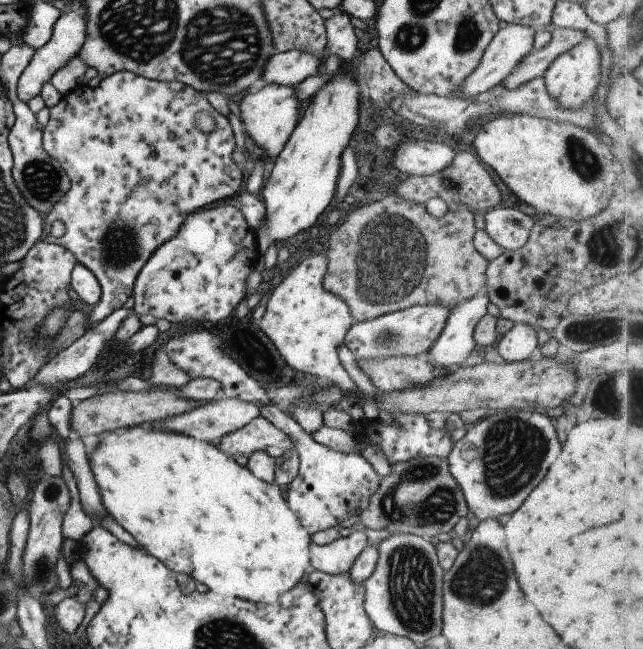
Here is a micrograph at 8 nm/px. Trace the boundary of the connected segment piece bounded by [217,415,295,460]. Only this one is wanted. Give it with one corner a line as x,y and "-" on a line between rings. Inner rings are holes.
261,415
234,433
226,434
217,444
217,448
232,459
240,455
248,458
255,451
264,451
276,460
293,447
291,439

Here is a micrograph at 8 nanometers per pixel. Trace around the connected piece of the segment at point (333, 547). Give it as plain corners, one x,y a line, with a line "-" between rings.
351,524
349,531
344,533
335,542
328,545
316,545
314,542
309,547
309,562
313,569
328,575
348,573
360,554
367,548
366,530
357,524

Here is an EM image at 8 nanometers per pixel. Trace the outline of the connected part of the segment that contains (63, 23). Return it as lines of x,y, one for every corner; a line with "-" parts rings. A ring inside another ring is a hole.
77,1
63,11
63,14
58,18
53,29
51,40
42,48
35,50
30,63
22,72
18,82
18,99
21,102
28,103
35,97
38,97
41,92
42,85
49,82
50,78
74,57
79,54
80,48
86,39
85,28
85,9
83,8
83,1

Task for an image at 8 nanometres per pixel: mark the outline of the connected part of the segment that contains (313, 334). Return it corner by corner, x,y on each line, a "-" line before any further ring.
318,254
300,262
270,296
265,314
260,320
260,328
289,368
306,376
333,381
342,395
349,398
359,392
359,387
355,386
340,363
337,349
349,333
354,318
340,297
323,288
326,273
326,254

